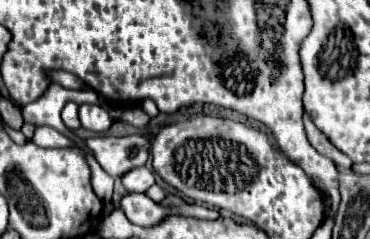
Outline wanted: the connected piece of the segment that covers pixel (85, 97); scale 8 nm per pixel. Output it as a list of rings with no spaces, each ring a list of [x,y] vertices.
[[[51,83],[47,89],[49,89],[49,91],[45,91],[39,101],[23,107],[23,119],[25,119],[27,123],[33,123],[35,127],[39,127],[39,125],[55,127],[57,131],[61,131],[61,133],[65,133],[67,137],[71,137],[79,147],[87,149],[85,143],[83,143],[79,137],[75,137],[71,131],[67,131],[67,127],[63,125],[63,121],[61,121],[61,109],[63,109],[63,105],[65,105],[67,101],[73,101],[78,105],[84,103],[103,104],[104,98],[93,89],[75,91],[65,89],[65,87],[57,85],[57,83]]]

